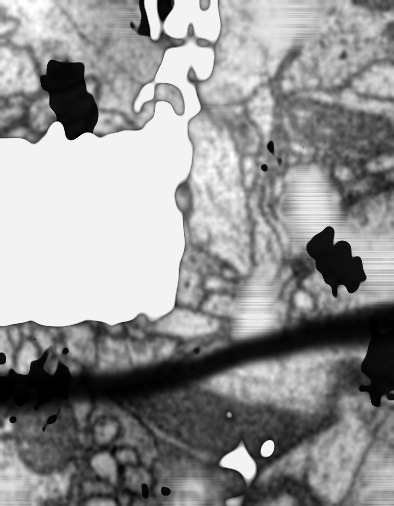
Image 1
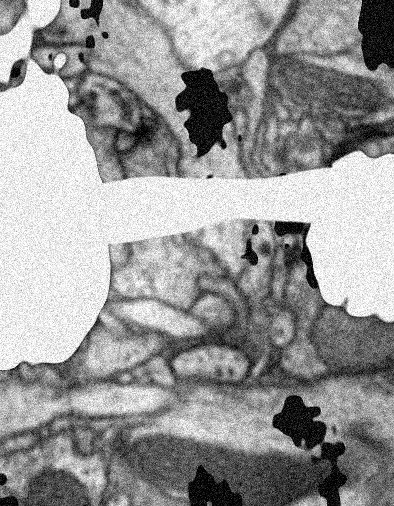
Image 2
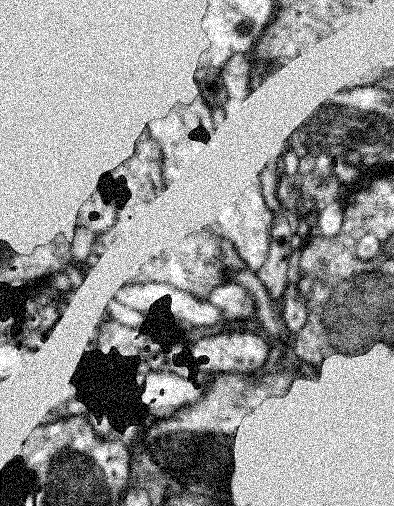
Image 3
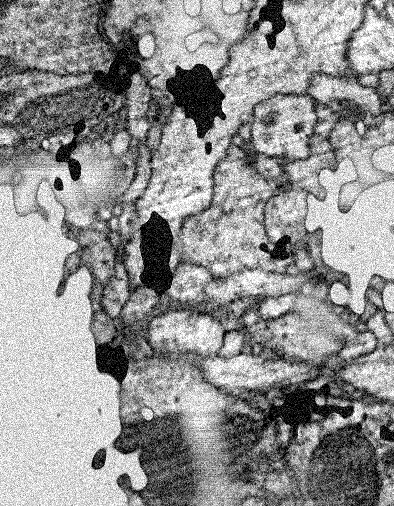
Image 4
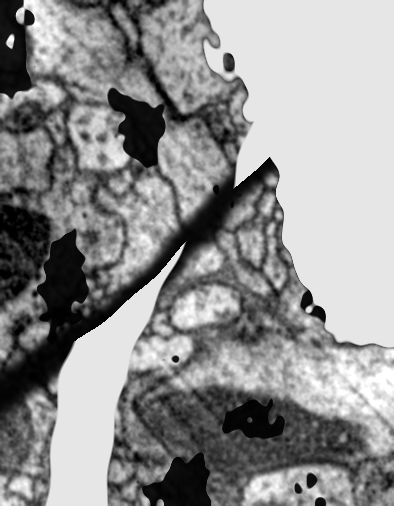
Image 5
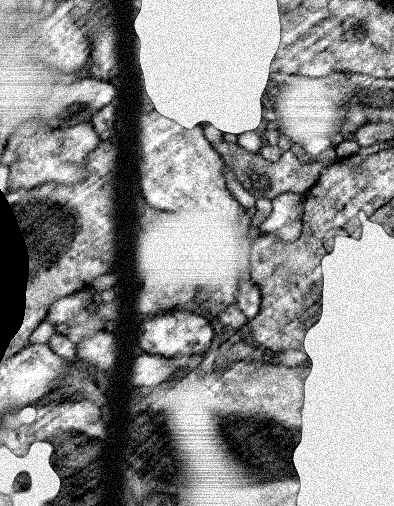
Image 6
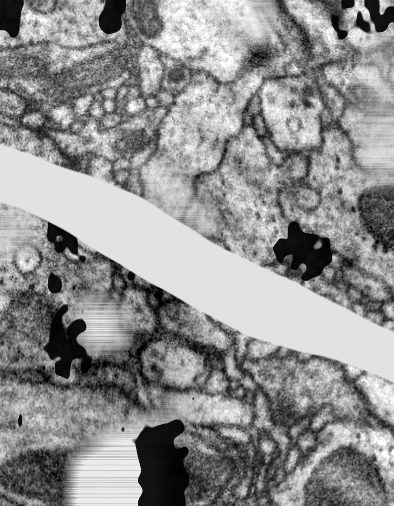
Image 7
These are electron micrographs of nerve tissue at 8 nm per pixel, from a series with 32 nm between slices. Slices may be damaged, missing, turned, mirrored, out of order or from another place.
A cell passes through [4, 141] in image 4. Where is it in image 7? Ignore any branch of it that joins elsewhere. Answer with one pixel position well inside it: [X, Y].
[10, 104]

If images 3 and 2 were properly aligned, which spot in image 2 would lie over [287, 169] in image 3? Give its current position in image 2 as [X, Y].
[268, 133]

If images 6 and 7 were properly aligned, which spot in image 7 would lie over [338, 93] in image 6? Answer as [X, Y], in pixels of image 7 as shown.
[49, 62]

